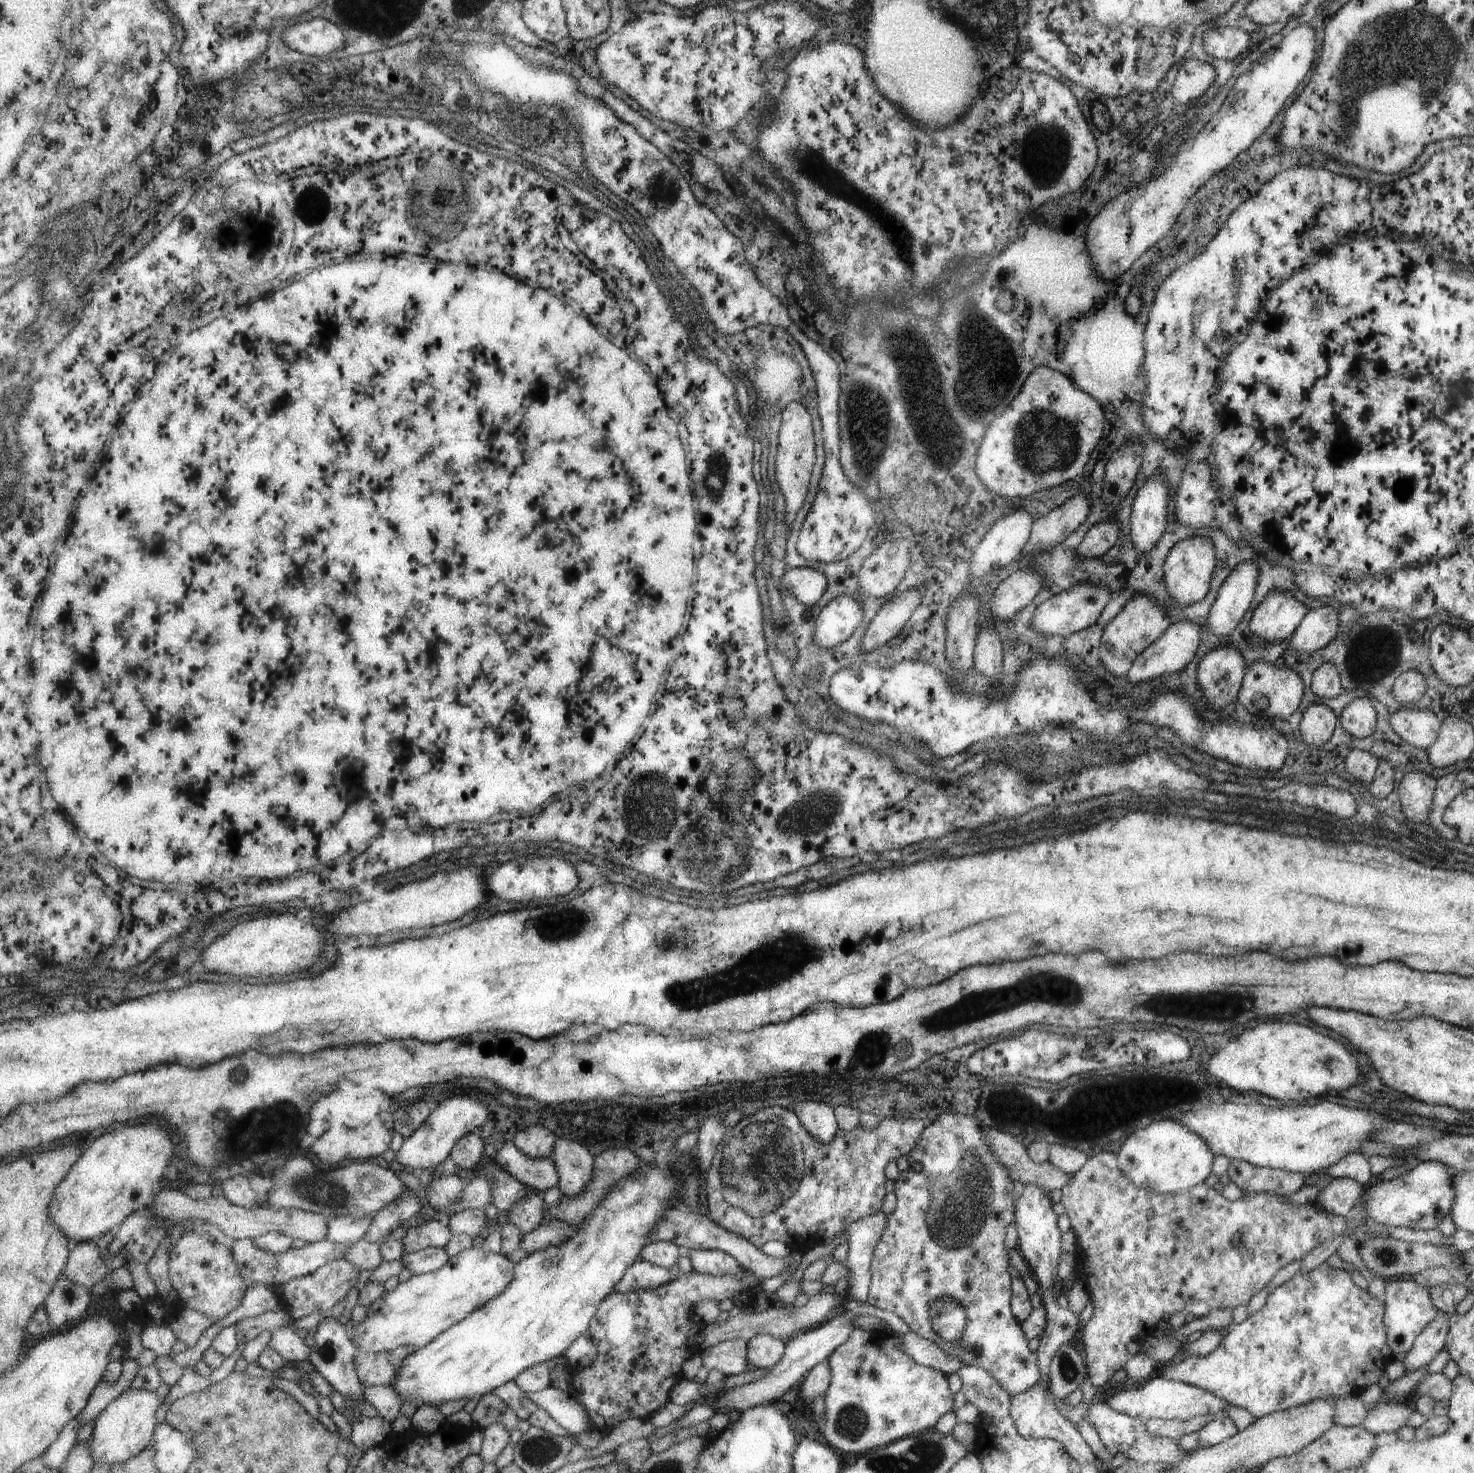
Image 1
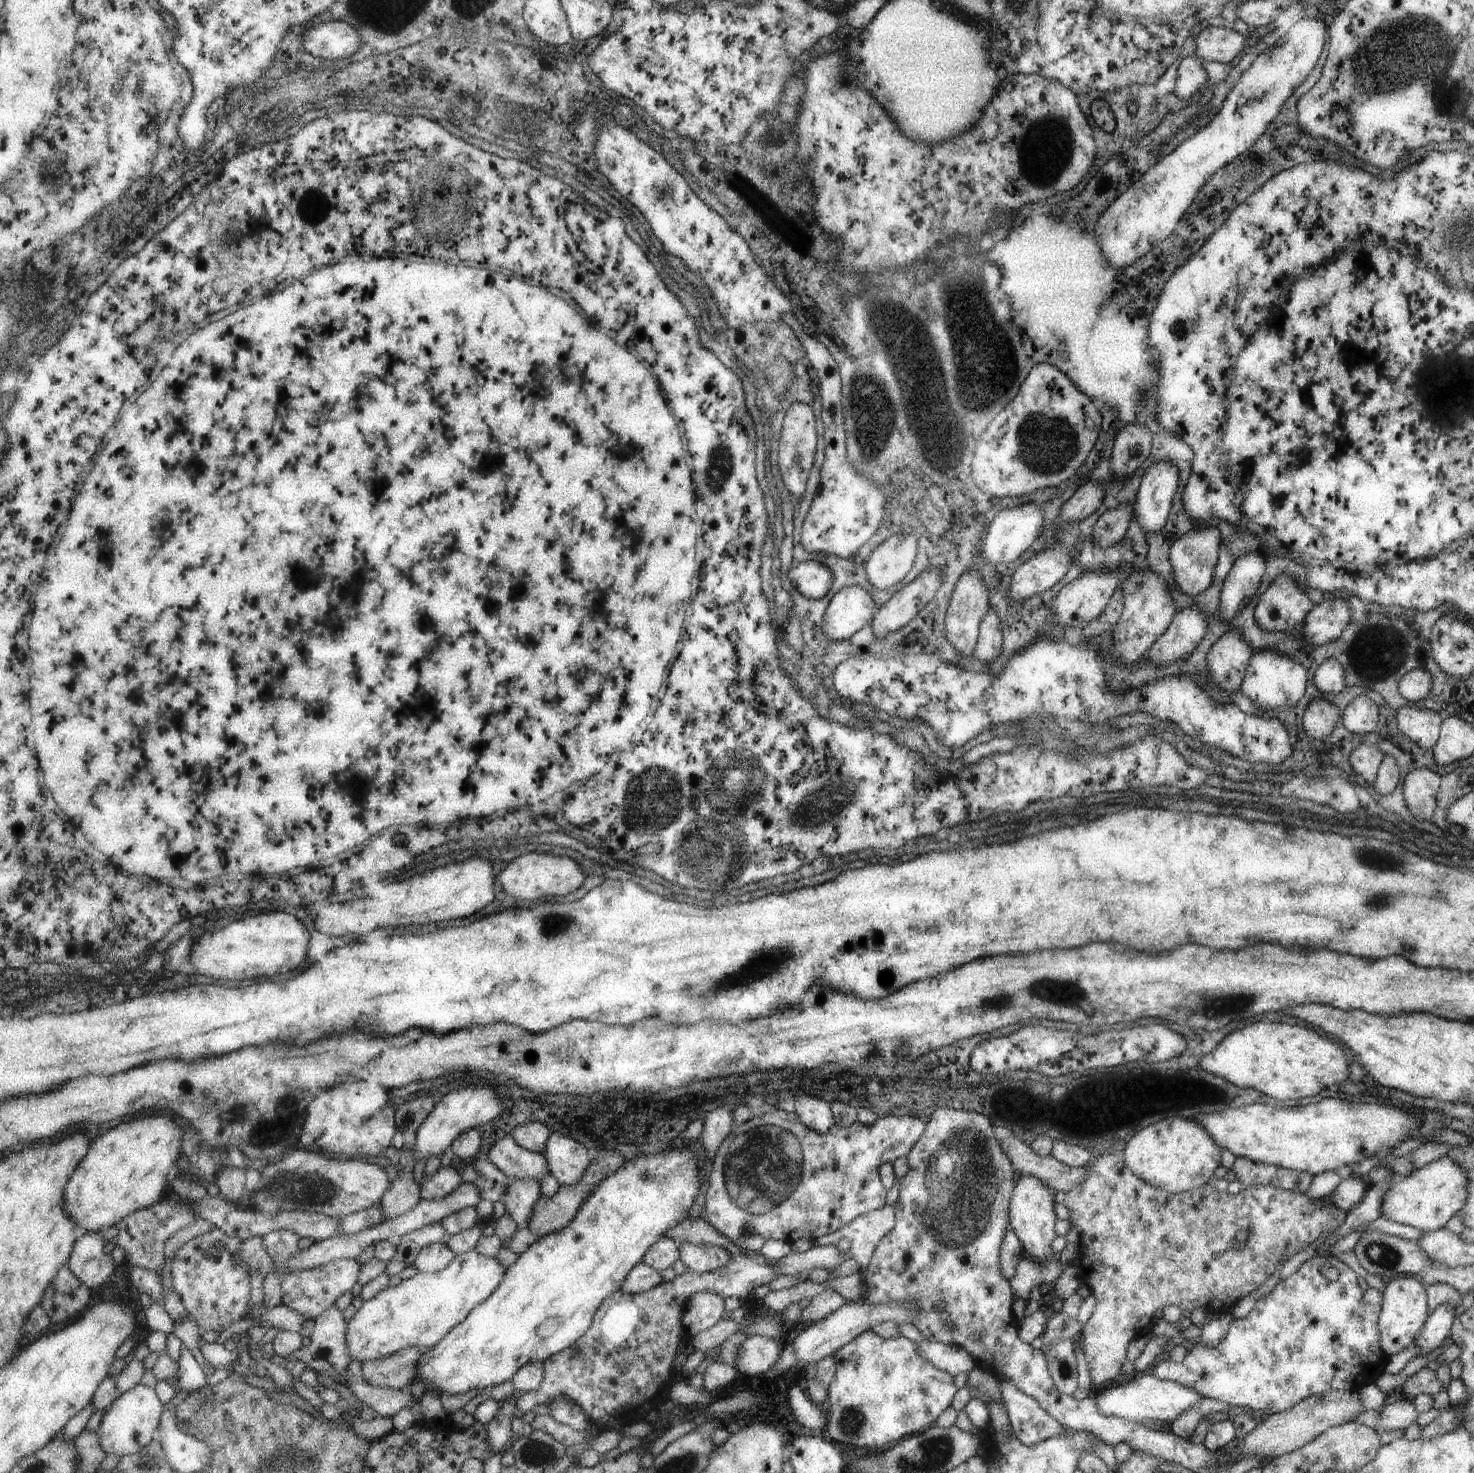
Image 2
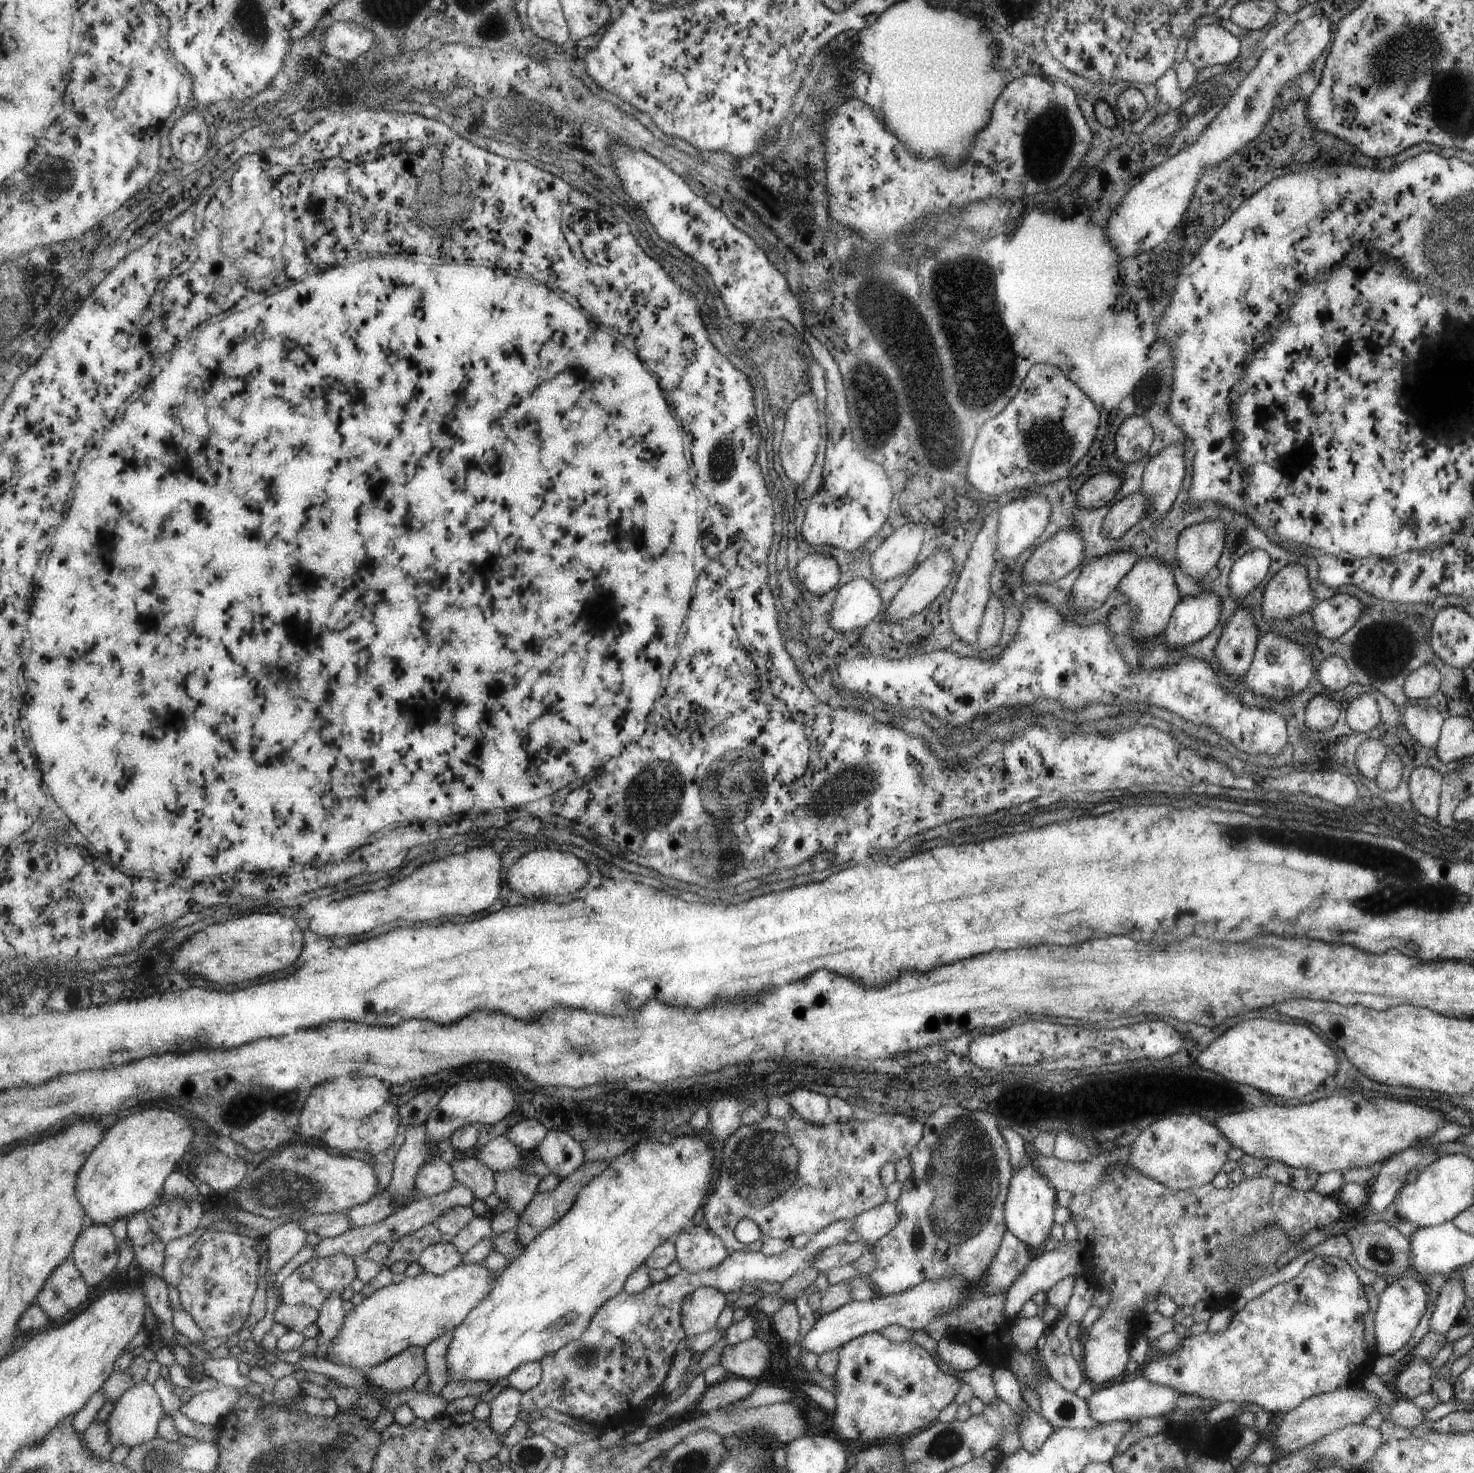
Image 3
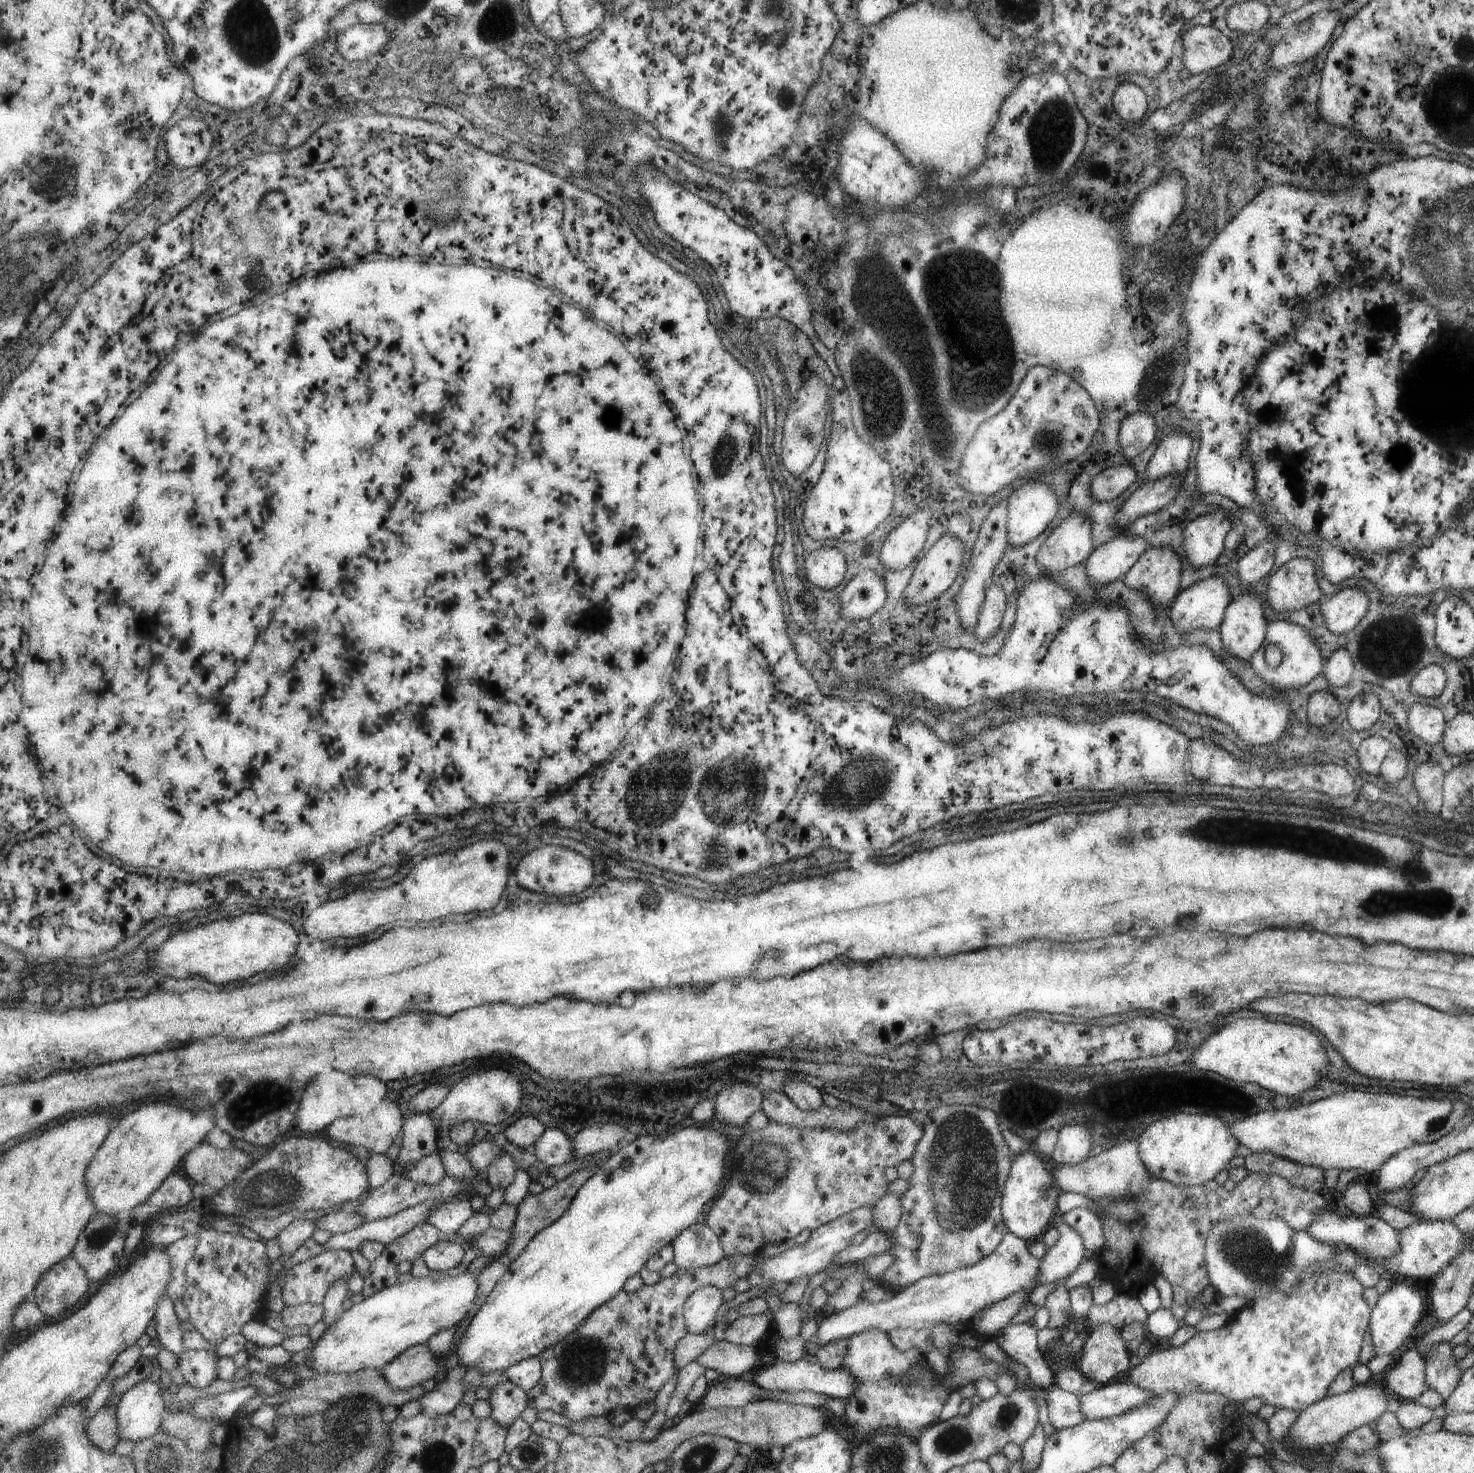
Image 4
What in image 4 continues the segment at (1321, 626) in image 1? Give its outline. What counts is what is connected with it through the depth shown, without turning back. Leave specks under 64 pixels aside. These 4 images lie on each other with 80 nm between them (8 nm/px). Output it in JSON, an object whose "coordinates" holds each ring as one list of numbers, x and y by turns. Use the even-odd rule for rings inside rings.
{"coordinates":[[1343,588,1329,598,1321,599,1319,612,1325,628,1333,634,1351,630,1367,612,1369,600,1361,588]]}

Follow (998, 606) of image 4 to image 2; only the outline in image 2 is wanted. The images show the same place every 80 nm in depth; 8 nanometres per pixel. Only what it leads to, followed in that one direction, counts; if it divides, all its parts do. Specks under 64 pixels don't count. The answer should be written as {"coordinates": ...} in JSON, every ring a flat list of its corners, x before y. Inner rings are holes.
{"coordinates":[[988,608,981,617,976,643,971,656,981,660,981,662,991,662,993,658,997,658,999,646,1001,646,999,618,993,609]]}

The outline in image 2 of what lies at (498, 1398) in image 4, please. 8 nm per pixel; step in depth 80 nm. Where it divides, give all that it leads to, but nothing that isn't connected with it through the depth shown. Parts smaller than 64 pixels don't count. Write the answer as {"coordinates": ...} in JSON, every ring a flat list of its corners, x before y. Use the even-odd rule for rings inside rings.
{"coordinates":[[515,1391,514,1395,500,1402,499,1410,493,1420,488,1424,488,1436,493,1454,503,1452,505,1444,515,1433,512,1430,512,1424,515,1418,515,1407,518,1404,518,1398,522,1395,521,1391]]}

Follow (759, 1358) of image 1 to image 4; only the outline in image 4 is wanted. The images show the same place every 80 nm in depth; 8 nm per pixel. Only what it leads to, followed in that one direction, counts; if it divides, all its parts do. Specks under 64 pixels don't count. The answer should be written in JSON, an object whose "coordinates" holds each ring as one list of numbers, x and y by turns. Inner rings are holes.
{"coordinates":[[721,1341,699,1356,698,1364,717,1370,723,1377,749,1377,758,1368,757,1342,750,1346]]}

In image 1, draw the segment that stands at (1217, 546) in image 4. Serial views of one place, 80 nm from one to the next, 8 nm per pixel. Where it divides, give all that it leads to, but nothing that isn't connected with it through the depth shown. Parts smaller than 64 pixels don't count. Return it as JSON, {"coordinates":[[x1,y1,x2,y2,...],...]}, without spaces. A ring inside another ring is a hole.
{"coordinates":[[1193,534,1174,542,1162,564,1164,587,1172,598,1172,605,1184,607,1196,600,1201,600,1209,590,1213,566,1215,566,1215,551,1208,537]]}

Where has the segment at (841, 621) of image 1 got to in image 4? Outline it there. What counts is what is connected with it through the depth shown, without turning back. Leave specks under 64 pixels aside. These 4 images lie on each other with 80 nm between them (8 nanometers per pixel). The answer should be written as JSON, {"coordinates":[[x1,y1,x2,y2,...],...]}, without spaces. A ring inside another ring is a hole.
{"coordinates":[[871,569,857,572,841,592,841,616,859,620,871,616,885,600,883,580]]}

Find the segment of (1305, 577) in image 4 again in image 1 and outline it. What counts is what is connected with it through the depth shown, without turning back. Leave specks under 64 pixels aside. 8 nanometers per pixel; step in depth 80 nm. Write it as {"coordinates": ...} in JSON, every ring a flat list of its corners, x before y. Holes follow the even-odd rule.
{"coordinates":[[1271,589,1253,610,1249,630,1271,644,1287,640,1308,611,1291,593]]}

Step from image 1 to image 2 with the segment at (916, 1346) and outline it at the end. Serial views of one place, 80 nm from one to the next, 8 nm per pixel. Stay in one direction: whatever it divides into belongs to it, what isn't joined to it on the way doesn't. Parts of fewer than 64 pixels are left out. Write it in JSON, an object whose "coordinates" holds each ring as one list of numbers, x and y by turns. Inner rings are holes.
{"coordinates":[[917,1341,918,1353,935,1368,950,1373,951,1376,969,1372,974,1366,973,1359,957,1345,933,1341]]}

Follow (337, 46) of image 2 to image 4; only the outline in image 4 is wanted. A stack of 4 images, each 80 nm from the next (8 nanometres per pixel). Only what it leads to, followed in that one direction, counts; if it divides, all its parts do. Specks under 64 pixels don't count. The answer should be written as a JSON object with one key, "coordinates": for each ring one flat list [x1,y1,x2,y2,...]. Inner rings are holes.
{"coordinates":[[357,24,339,36,339,50,347,60,365,60,383,52,391,36,383,24]]}

